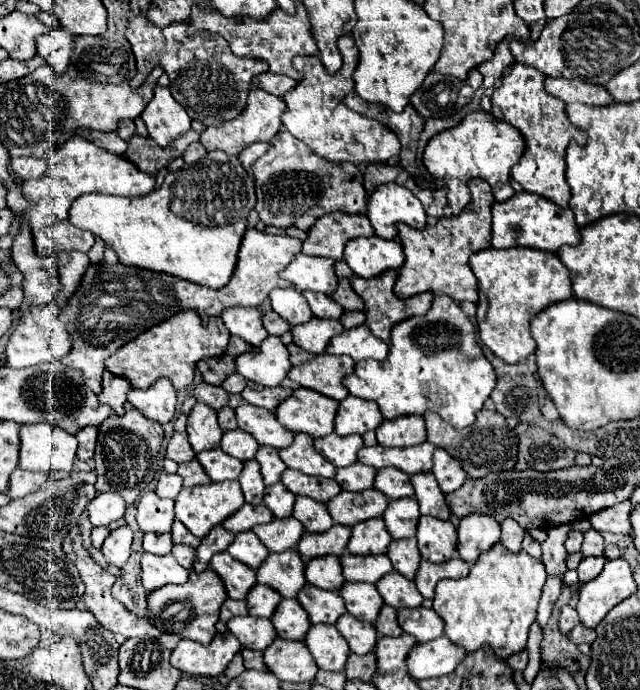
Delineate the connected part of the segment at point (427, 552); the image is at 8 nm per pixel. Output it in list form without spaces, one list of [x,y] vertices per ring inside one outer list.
[[[420,516],[416,538],[424,560],[446,562],[456,552],[456,528],[450,520]]]

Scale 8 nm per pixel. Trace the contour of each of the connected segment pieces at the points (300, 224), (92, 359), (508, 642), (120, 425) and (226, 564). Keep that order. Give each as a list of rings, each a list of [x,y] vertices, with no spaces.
[[[278,132],[270,144],[270,150],[252,166],[258,196],[256,210],[264,224],[308,230],[320,216],[328,212],[340,210],[346,214],[358,214],[366,208],[366,190],[356,164],[344,162],[342,168],[336,162],[328,162],[310,152],[310,148],[290,136],[290,132]]]
[[[250,228],[242,240],[232,280],[224,288],[212,290],[198,284],[186,284],[186,280],[178,280],[174,276],[162,276],[156,272],[146,272],[142,268],[126,268],[118,264],[114,252],[106,248],[102,264],[98,268],[88,268],[78,292],[74,292],[70,304],[60,310],[60,320],[66,324],[74,340],[70,354],[62,362],[72,370],[82,372],[84,384],[94,394],[100,394],[102,374],[106,370],[104,362],[120,346],[180,310],[192,308],[206,322],[208,318],[220,316],[222,310],[232,306],[258,308],[268,298],[270,290],[290,288],[290,284],[282,280],[278,272],[284,270],[300,250],[302,240],[298,238],[290,238],[286,234],[266,234],[256,228]]]
[[[494,544],[488,552],[484,552],[476,560],[476,564],[472,566],[472,570],[466,578],[438,582],[436,596],[434,596],[434,610],[442,616],[442,620],[446,624],[444,634],[454,644],[462,646],[466,652],[474,652],[480,646],[488,644],[494,648],[494,652],[500,658],[508,658],[526,648],[528,630],[530,630],[532,622],[536,620],[536,608],[538,608],[538,600],[540,600],[546,578],[548,578],[548,574],[542,568],[542,562],[538,558],[532,558],[524,550],[520,550],[518,554],[512,554],[512,552],[506,552],[506,548],[502,548],[502,544]]]
[[[136,408],[126,410],[124,416],[112,414],[106,424],[102,424],[98,432],[96,444],[96,490],[98,492],[118,492],[126,504],[132,504],[138,496],[142,496],[148,484],[154,480],[158,470],[158,450],[164,438],[164,430],[158,422],[144,418]]]
[[[228,552],[214,556],[210,566],[220,574],[228,596],[234,600],[244,600],[250,588],[256,584],[256,572],[252,568],[246,568],[246,564],[234,560]]]

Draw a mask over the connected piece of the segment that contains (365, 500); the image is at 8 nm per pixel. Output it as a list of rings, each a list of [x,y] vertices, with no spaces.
[[[374,488],[366,492],[344,492],[342,490],[326,506],[336,524],[354,526],[370,518],[380,518],[388,506],[388,498],[382,496],[382,492]]]

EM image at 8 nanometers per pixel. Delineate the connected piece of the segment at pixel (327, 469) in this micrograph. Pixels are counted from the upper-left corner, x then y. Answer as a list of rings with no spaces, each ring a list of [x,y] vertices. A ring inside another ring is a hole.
[[[296,434],[294,442],[280,450],[280,458],[284,460],[284,464],[292,470],[300,470],[308,476],[320,476],[320,478],[334,478],[336,470],[334,466],[322,458],[312,444],[312,438],[306,434]]]

